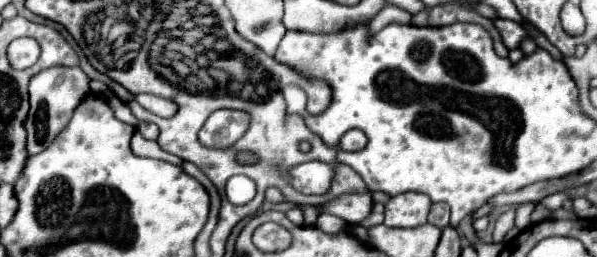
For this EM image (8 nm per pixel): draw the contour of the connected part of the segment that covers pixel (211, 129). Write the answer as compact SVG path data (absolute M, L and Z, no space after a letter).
M217 110L213 112L199 132L199 140L207 148L231 148L237 138L245 134L249 116L239 110Z

